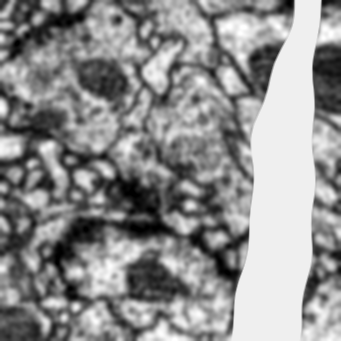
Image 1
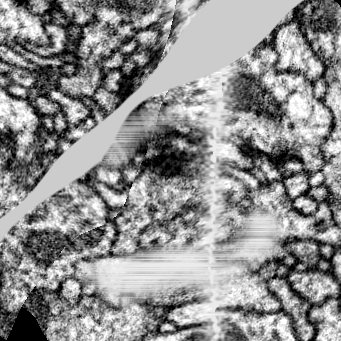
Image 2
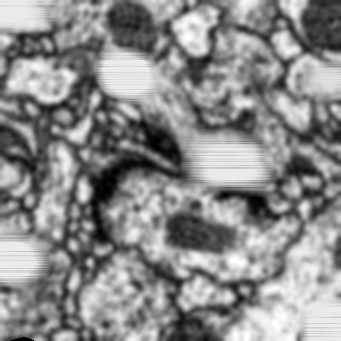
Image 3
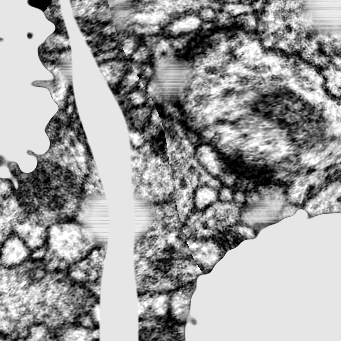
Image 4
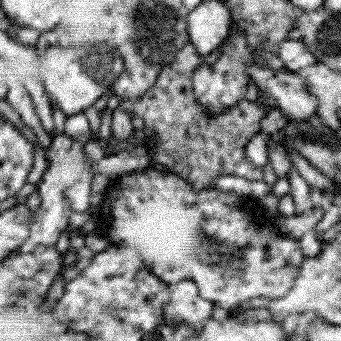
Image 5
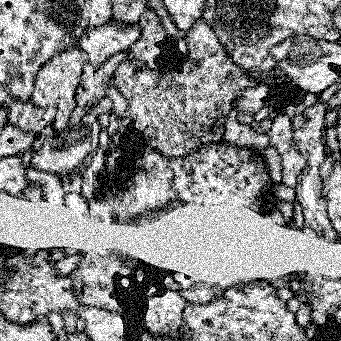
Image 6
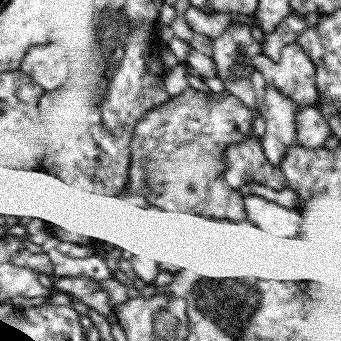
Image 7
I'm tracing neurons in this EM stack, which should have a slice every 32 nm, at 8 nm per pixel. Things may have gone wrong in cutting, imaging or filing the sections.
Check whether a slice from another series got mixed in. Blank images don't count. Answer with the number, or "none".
none

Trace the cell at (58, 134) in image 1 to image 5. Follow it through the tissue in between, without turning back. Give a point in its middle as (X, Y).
(145, 6)

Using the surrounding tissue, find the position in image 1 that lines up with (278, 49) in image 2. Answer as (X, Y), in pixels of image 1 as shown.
(151, 332)

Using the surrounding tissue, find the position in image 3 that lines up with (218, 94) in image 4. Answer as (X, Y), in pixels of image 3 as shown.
(161, 201)

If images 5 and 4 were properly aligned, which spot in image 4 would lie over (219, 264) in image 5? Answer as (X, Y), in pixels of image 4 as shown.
(322, 126)

